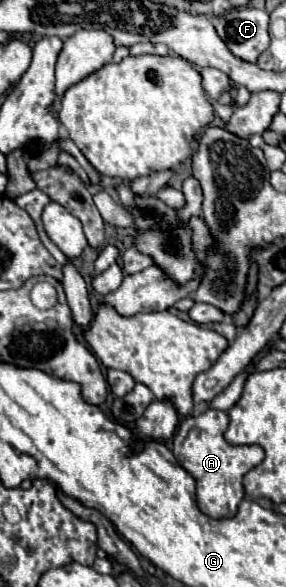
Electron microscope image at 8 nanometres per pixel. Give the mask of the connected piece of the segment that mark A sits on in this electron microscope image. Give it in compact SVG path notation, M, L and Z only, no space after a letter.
M206 409L204 413L186 417L180 423L174 435L174 447L172 447L172 453L178 459L178 465L186 473L190 473L196 481L200 511L212 519L226 519L236 515L238 505L244 499L242 479L250 469L254 469L264 459L264 451L258 445L234 447L226 443L224 439L226 427L228 427L228 415L224 411Z

